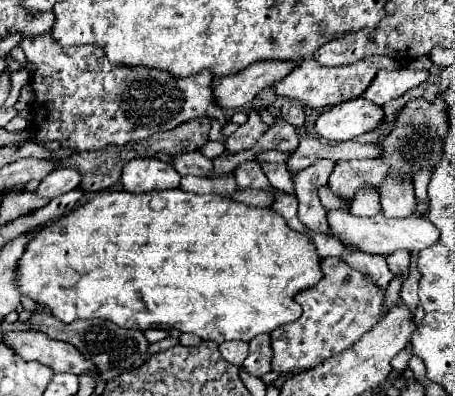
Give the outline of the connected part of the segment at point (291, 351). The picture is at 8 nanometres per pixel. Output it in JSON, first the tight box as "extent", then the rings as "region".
{"extent":[271,257,385,373],"region":[[[339,257],[321,259],[321,269],[321,281],[295,295],[295,301],[303,307],[301,317],[293,323],[281,325],[271,333],[271,369],[275,373],[313,369],[325,359],[351,349],[351,345],[355,345],[361,335],[367,333],[383,317],[385,289],[381,289],[367,273],[351,269]]]}

